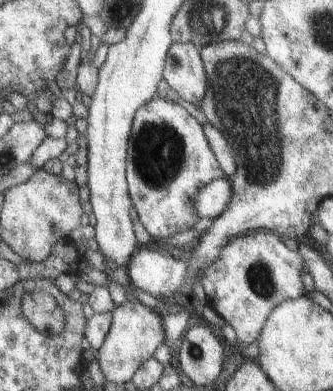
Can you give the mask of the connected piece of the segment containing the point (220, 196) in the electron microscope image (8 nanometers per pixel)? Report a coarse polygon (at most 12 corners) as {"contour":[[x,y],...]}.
{"contour":[[231,177],[209,183],[197,195],[197,215],[214,220],[233,203]]}

